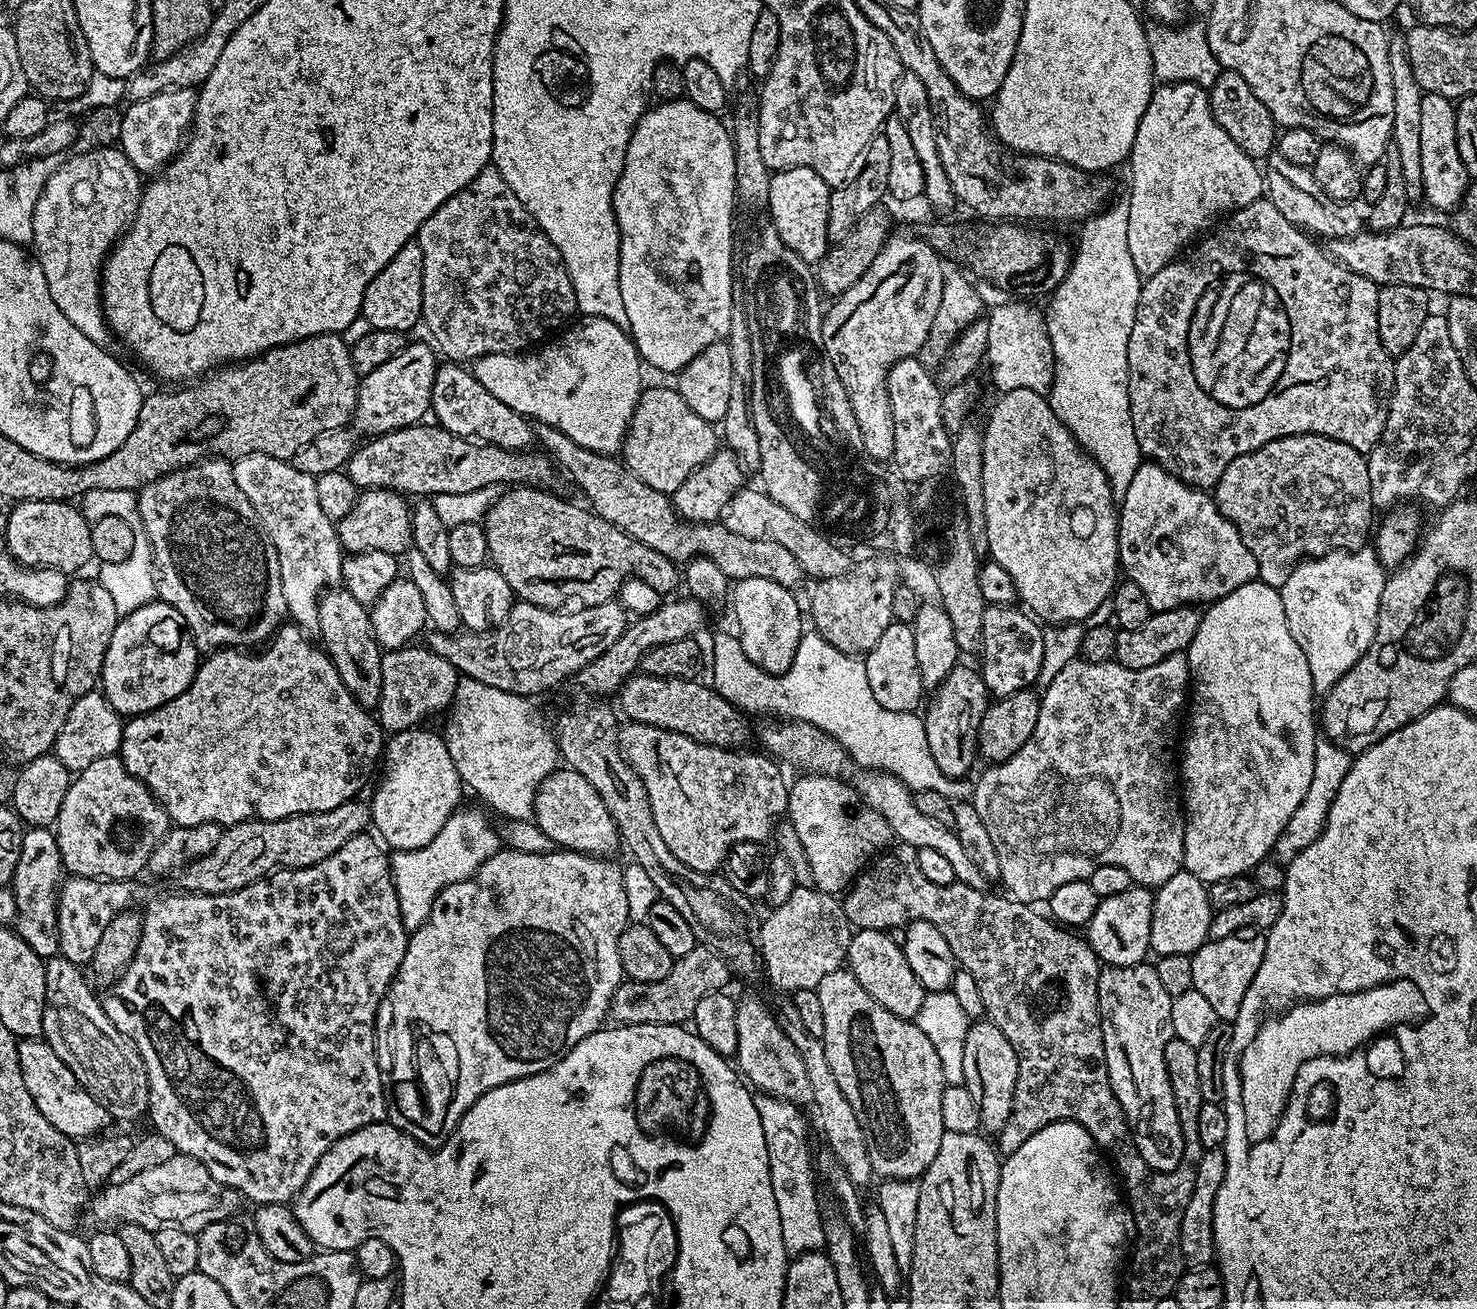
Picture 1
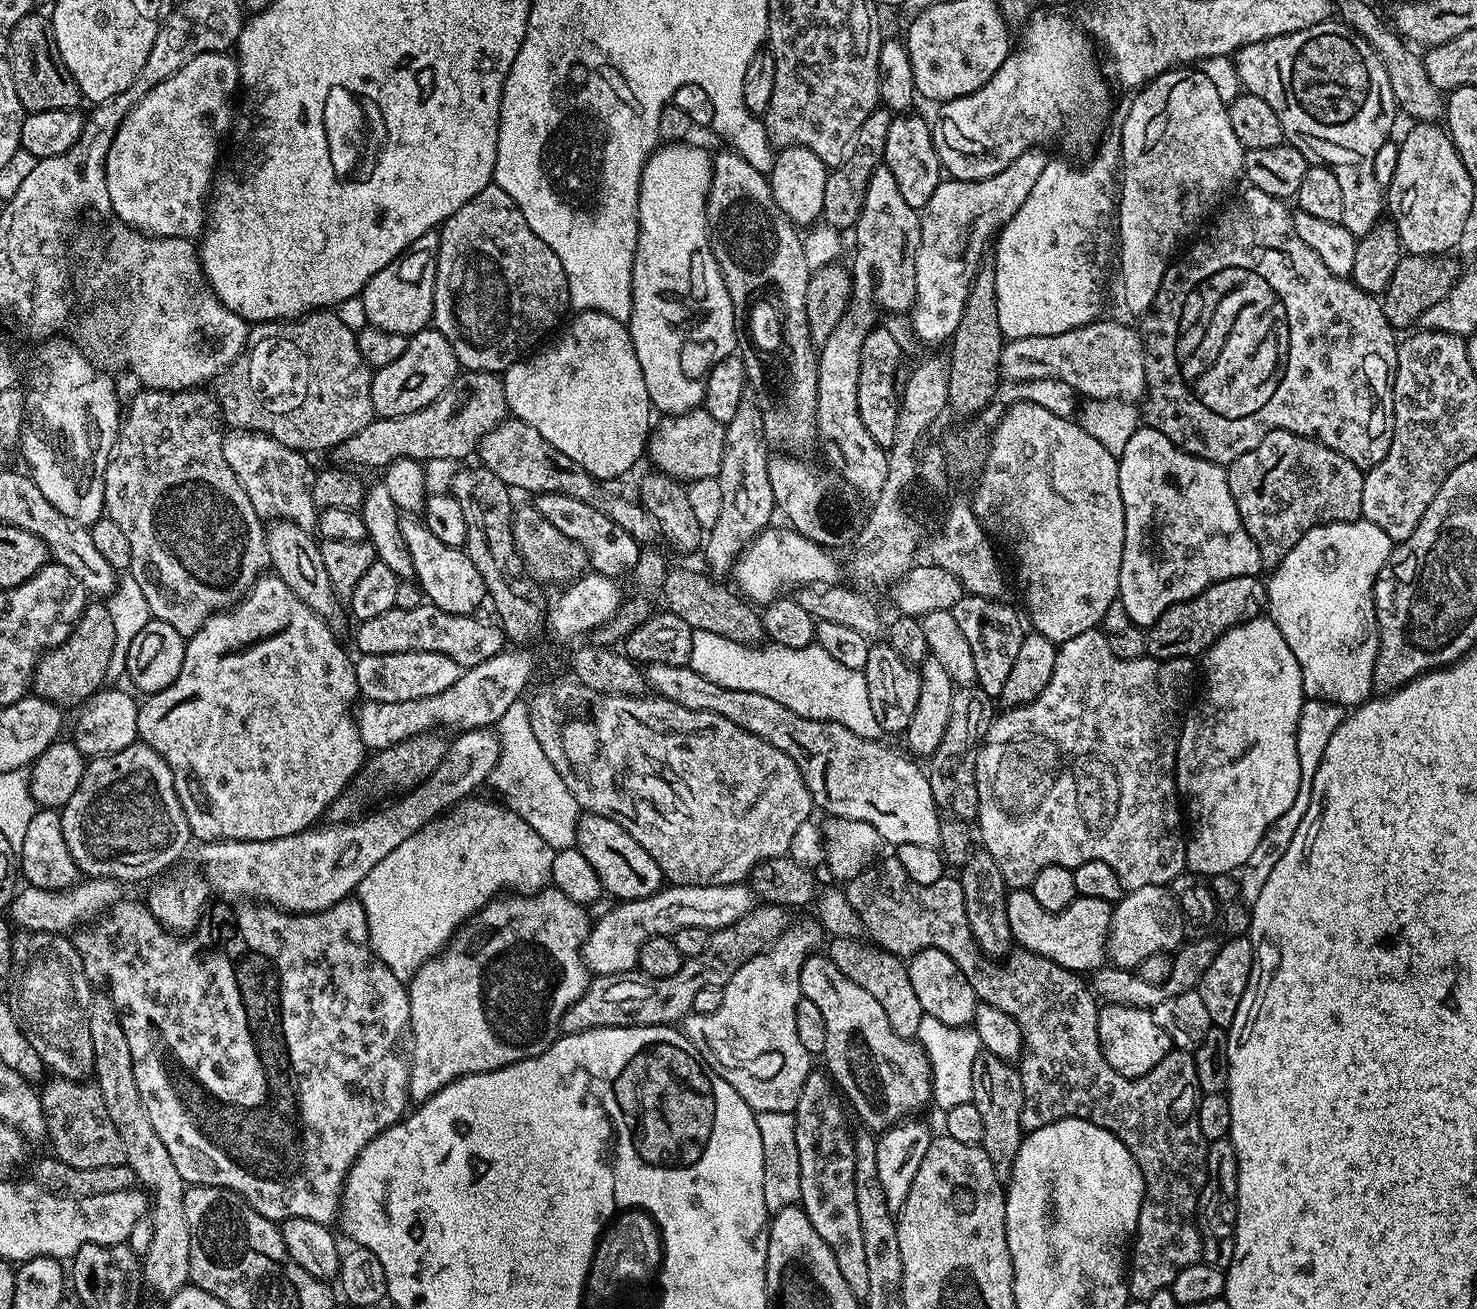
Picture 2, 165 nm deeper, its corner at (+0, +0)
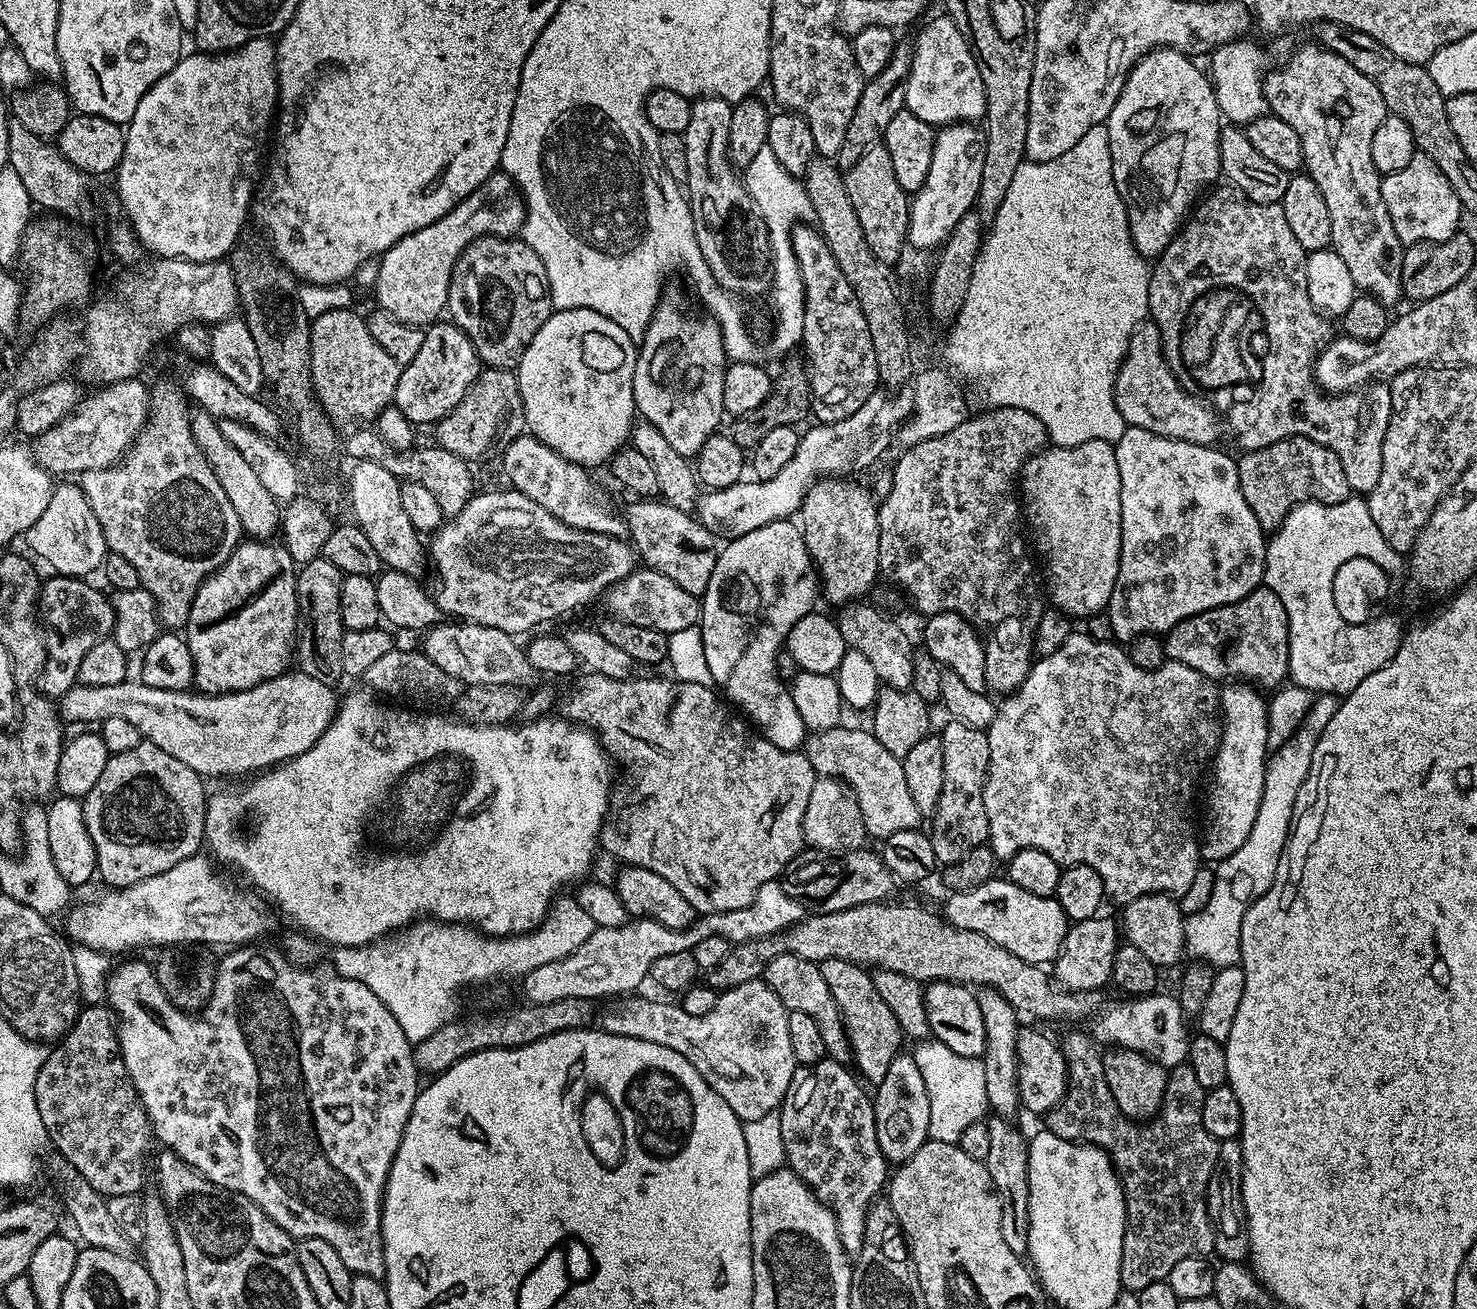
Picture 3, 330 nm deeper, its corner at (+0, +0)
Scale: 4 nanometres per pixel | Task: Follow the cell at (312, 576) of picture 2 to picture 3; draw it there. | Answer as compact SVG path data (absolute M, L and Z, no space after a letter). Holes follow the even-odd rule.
M203 410L193 411L192 433L194 442L198 442L206 462L210 462L214 476L218 478L222 490L226 490L226 498L230 498L230 506L234 506L238 514L241 529L253 540L271 541L275 537L272 535L275 532L277 535L282 528L281 501L276 500L274 494L266 490L266 486L262 486L258 474L254 474L254 466L249 466L246 458L242 458L242 454L238 454L238 450L234 450L234 446L226 442L226 434L222 434L220 421L216 417Z

